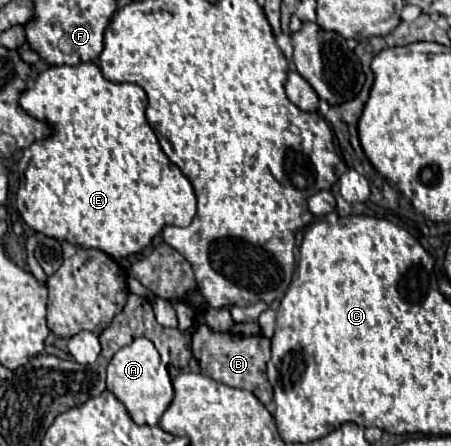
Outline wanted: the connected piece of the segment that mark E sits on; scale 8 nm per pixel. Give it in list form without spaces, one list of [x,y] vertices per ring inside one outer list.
[[[80,63],[76,67],[70,67],[70,65],[62,65],[62,67],[50,67],[46,71],[42,71],[34,85],[28,87],[22,97],[20,97],[20,107],[30,113],[32,117],[48,123],[52,127],[52,137],[48,139],[42,139],[42,141],[36,141],[28,147],[28,151],[32,151],[32,157],[30,157],[30,163],[28,163],[28,169],[24,173],[24,185],[21,185],[16,196],[16,204],[18,211],[24,223],[36,231],[36,233],[42,233],[46,237],[52,237],[52,239],[58,239],[58,241],[70,241],[72,245],[76,247],[94,247],[94,249],[100,249],[104,253],[108,253],[114,261],[120,261],[132,253],[138,253],[142,251],[144,247],[148,247],[152,243],[152,239],[162,231],[162,227],[166,225],[178,225],[178,227],[188,227],[188,223],[192,221],[194,213],[196,213],[196,195],[194,195],[194,189],[190,185],[190,181],[186,179],[186,175],[166,157],[166,153],[162,151],[152,127],[148,125],[146,117],[144,117],[144,109],[146,109],[146,93],[142,87],[134,85],[134,83],[112,83],[108,79],[102,77],[100,69],[96,63]]]

